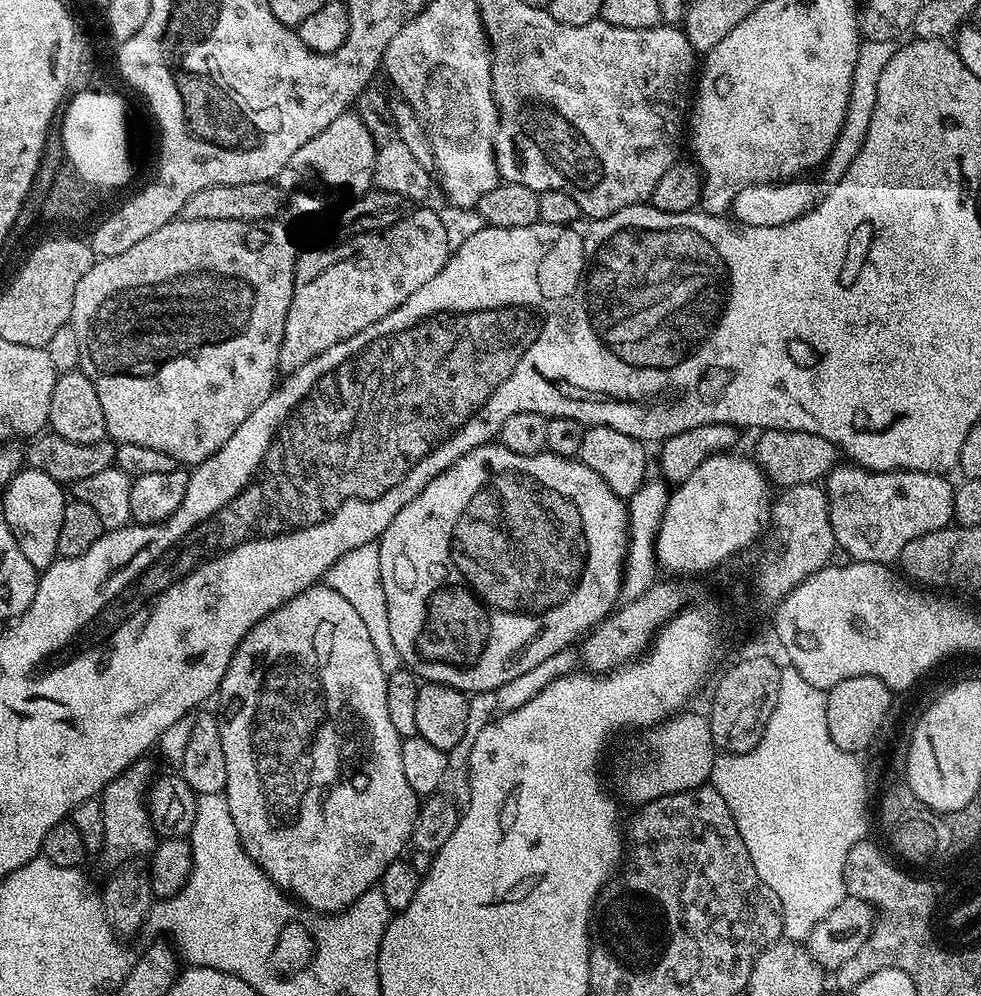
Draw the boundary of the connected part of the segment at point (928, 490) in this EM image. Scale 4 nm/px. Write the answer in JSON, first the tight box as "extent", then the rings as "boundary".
{"extent":[822,462,954,565],"boundary":[[[855,462],[837,463],[836,469],[830,473],[823,481],[822,487],[828,494],[828,513],[830,514],[830,526],[834,530],[834,538],[839,548],[849,554],[853,561],[862,564],[887,564],[895,565],[899,561],[902,554],[902,546],[906,546],[906,542],[911,542],[913,538],[918,538],[927,532],[933,532],[939,528],[947,528],[954,520],[954,484],[948,481],[947,475],[938,472],[869,472],[867,468],[860,467]]]}

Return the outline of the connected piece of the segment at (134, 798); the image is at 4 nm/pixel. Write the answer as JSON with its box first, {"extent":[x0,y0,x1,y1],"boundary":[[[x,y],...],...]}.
{"extent":[98,758,158,860],"boundary":[[[141,758],[133,762],[122,774],[118,774],[118,778],[111,780],[98,797],[102,806],[102,818],[106,821],[103,855],[109,856],[112,860],[132,860],[135,856],[147,857],[158,843],[148,813],[148,790],[158,769],[150,761],[151,759]]]}

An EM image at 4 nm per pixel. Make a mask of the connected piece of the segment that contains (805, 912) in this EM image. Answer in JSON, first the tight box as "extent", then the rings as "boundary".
{"extent":[710,667,869,942],"boundary":[[[781,667],[778,702],[758,746],[746,754],[717,755],[710,781],[711,787],[722,794],[726,806],[730,806],[758,878],[778,894],[784,915],[784,936],[793,942],[807,941],[810,930],[846,898],[846,854],[869,835],[868,780],[863,766],[856,761],[859,759],[851,752],[838,750],[830,738],[830,730],[826,730],[827,697],[825,689],[810,686],[796,668]]]}

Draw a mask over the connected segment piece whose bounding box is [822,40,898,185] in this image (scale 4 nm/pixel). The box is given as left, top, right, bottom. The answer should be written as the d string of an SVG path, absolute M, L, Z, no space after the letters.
M864 40L858 50L858 62L854 62L854 78L850 82L850 102L846 102L846 118L842 122L842 130L830 150L827 160L822 165L822 173L829 185L837 184L850 170L854 158L858 158L858 150L862 150L862 142L866 142L866 130L870 130L870 118L874 118L874 102L878 102L878 78L882 78L882 70L886 70L886 62L894 58L897 41L874 42Z

